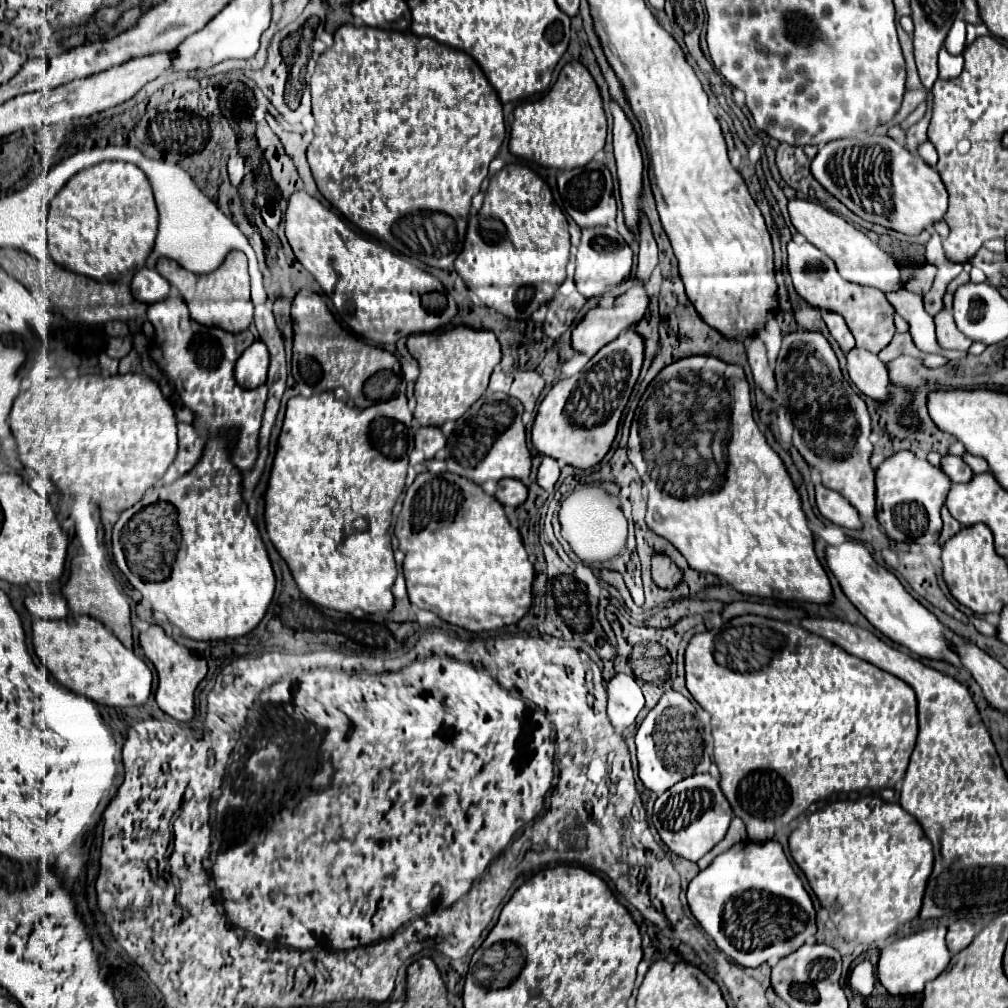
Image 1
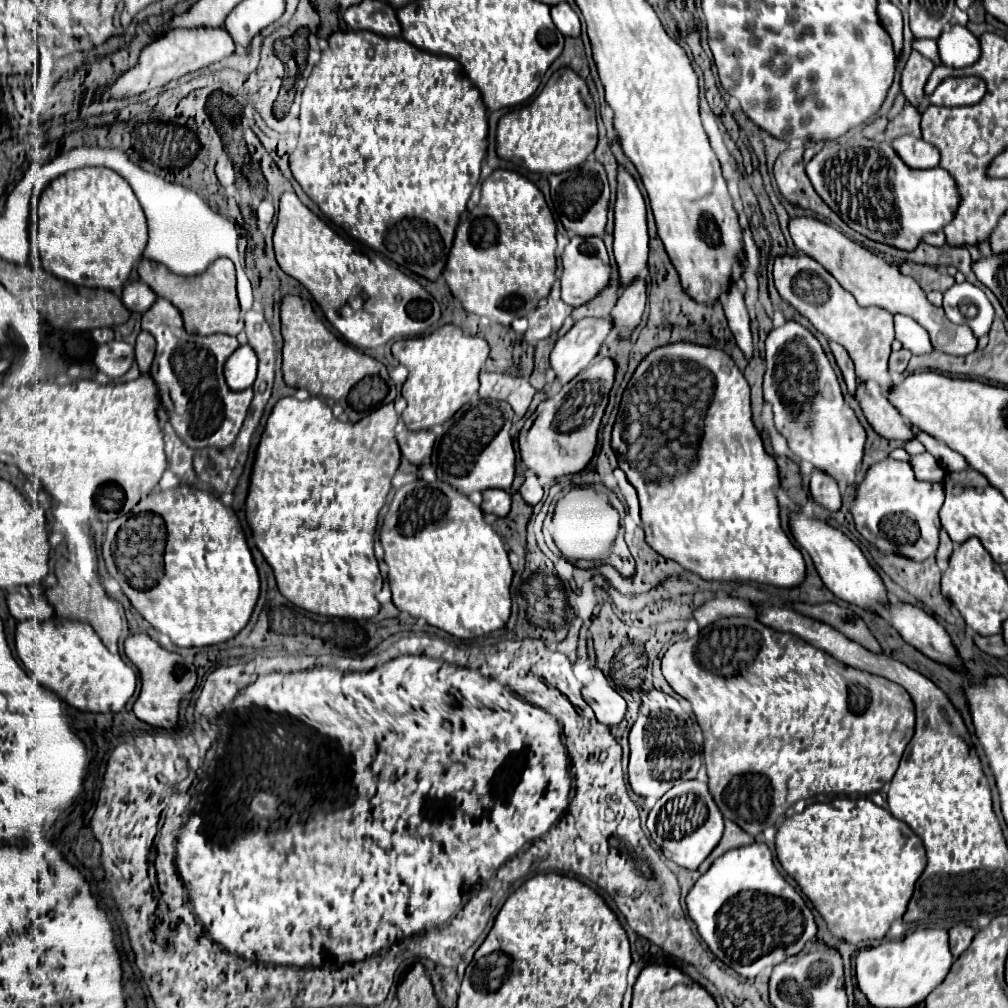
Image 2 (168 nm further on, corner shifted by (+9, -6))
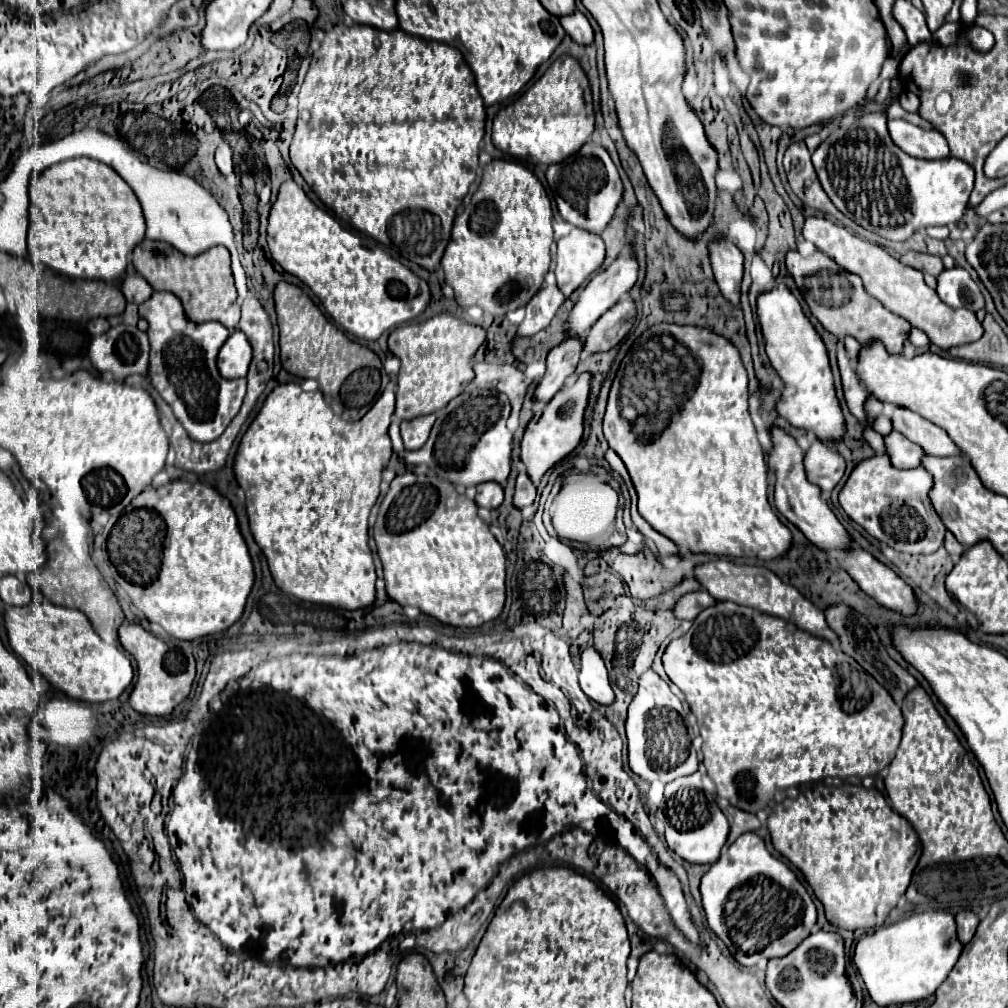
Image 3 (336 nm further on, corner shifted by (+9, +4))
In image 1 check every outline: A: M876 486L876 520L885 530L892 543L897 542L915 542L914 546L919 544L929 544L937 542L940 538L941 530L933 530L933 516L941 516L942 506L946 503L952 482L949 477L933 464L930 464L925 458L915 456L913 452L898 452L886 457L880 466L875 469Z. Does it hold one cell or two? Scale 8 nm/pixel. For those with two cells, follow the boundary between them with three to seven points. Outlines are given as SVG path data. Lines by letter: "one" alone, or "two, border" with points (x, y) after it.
A: one

